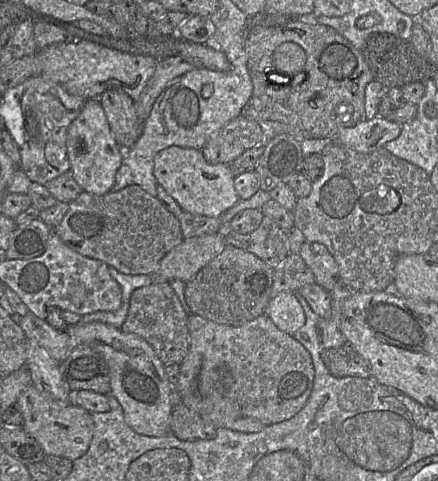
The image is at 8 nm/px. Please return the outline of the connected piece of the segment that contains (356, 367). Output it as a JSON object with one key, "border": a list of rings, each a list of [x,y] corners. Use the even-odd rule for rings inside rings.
{"border":[[[349,344],[327,349],[321,354],[321,358],[329,373],[334,377],[368,378],[372,375],[369,362]]]}

